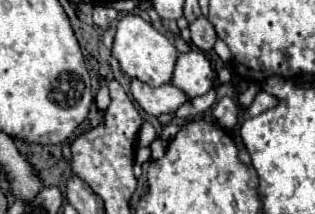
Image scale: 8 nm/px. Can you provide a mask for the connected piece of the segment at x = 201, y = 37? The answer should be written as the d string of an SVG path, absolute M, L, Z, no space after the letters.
M197 17L193 23L191 23L191 41L195 47L199 47L201 51L211 51L215 41L217 41L217 33L215 33L215 27L211 25L211 21L207 17Z

